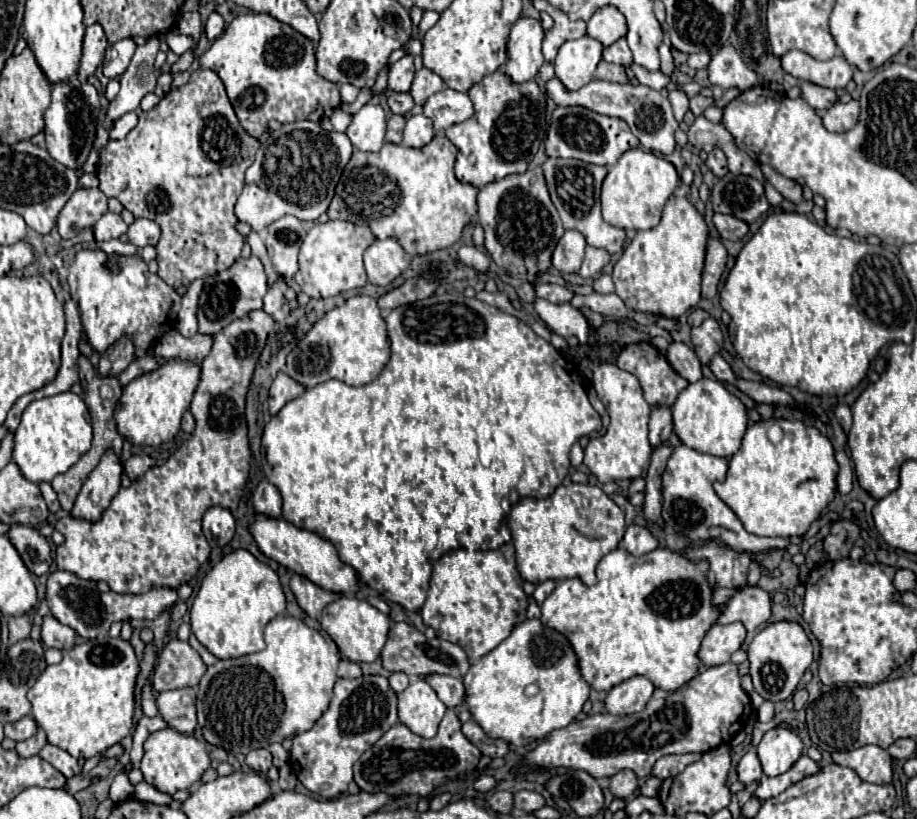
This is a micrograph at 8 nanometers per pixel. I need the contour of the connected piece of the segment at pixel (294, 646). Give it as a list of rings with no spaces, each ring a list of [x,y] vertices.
[[[276,616],[264,628],[264,638],[266,648],[262,652],[232,660],[216,660],[216,664],[208,666],[198,686],[196,694],[198,726],[202,728],[204,740],[208,744],[224,748],[234,756],[246,754],[256,748],[268,748],[274,742],[282,742],[284,738],[292,738],[300,732],[310,730],[332,700],[332,688],[336,682],[336,670],[340,658],[338,652],[336,654],[332,652],[332,648],[318,630],[308,628],[298,618]]]

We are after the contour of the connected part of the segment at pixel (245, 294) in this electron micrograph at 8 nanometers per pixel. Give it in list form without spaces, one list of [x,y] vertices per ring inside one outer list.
[[[256,256],[246,260],[236,260],[228,270],[206,278],[204,290],[200,294],[200,312],[198,312],[198,332],[202,334],[216,334],[230,322],[246,316],[252,310],[262,308],[262,298],[266,294],[266,272],[262,262]]]

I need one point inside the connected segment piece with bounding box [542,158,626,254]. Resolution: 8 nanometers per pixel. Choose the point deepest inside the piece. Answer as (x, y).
(574, 186)

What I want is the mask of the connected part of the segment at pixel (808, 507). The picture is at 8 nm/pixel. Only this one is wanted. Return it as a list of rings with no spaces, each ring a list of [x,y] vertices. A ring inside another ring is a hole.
[[[770,420],[752,424],[740,450],[728,462],[728,474],[724,482],[716,482],[716,494],[734,510],[744,528],[756,536],[802,536],[810,524],[826,510],[828,502],[836,494],[834,448],[814,426],[806,426],[800,420]],[[772,424],[778,424],[784,438],[774,444],[766,432]]]

